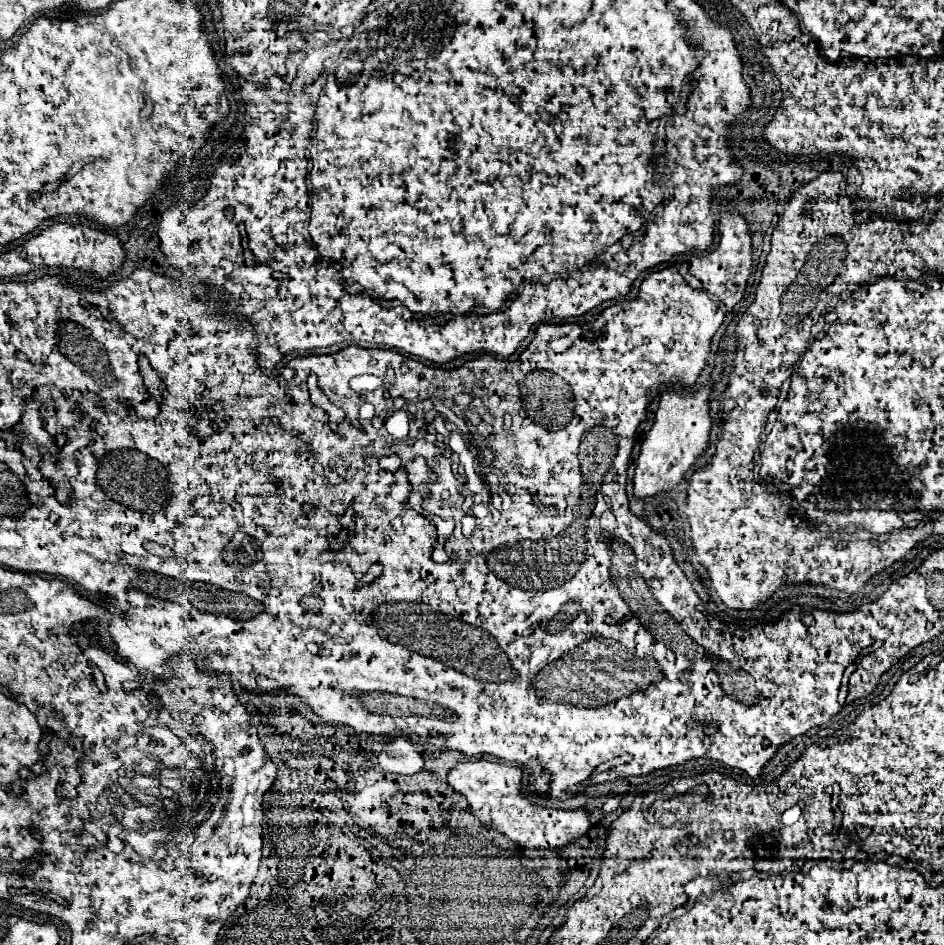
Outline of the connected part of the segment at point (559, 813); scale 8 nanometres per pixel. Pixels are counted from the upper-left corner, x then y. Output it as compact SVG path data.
M470 760L460 762L448 772L448 786L460 792L474 816L480 818L482 824L494 828L504 834L512 842L522 848L556 848L566 846L574 838L586 834L590 828L590 820L584 810L554 810L542 808L538 804L528 802L520 794L522 770L518 766L488 762L488 760Z

